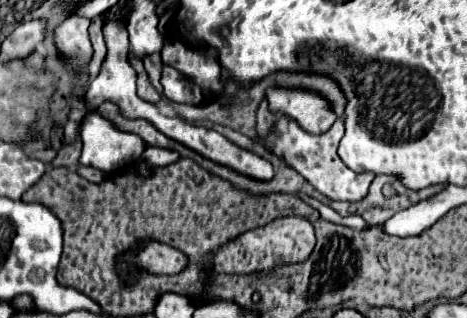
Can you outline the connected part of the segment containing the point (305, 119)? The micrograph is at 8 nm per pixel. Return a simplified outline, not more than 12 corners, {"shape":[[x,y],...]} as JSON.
{"shape":[[268,90],[272,114],[324,134],[336,120],[330,104],[308,90]]}

